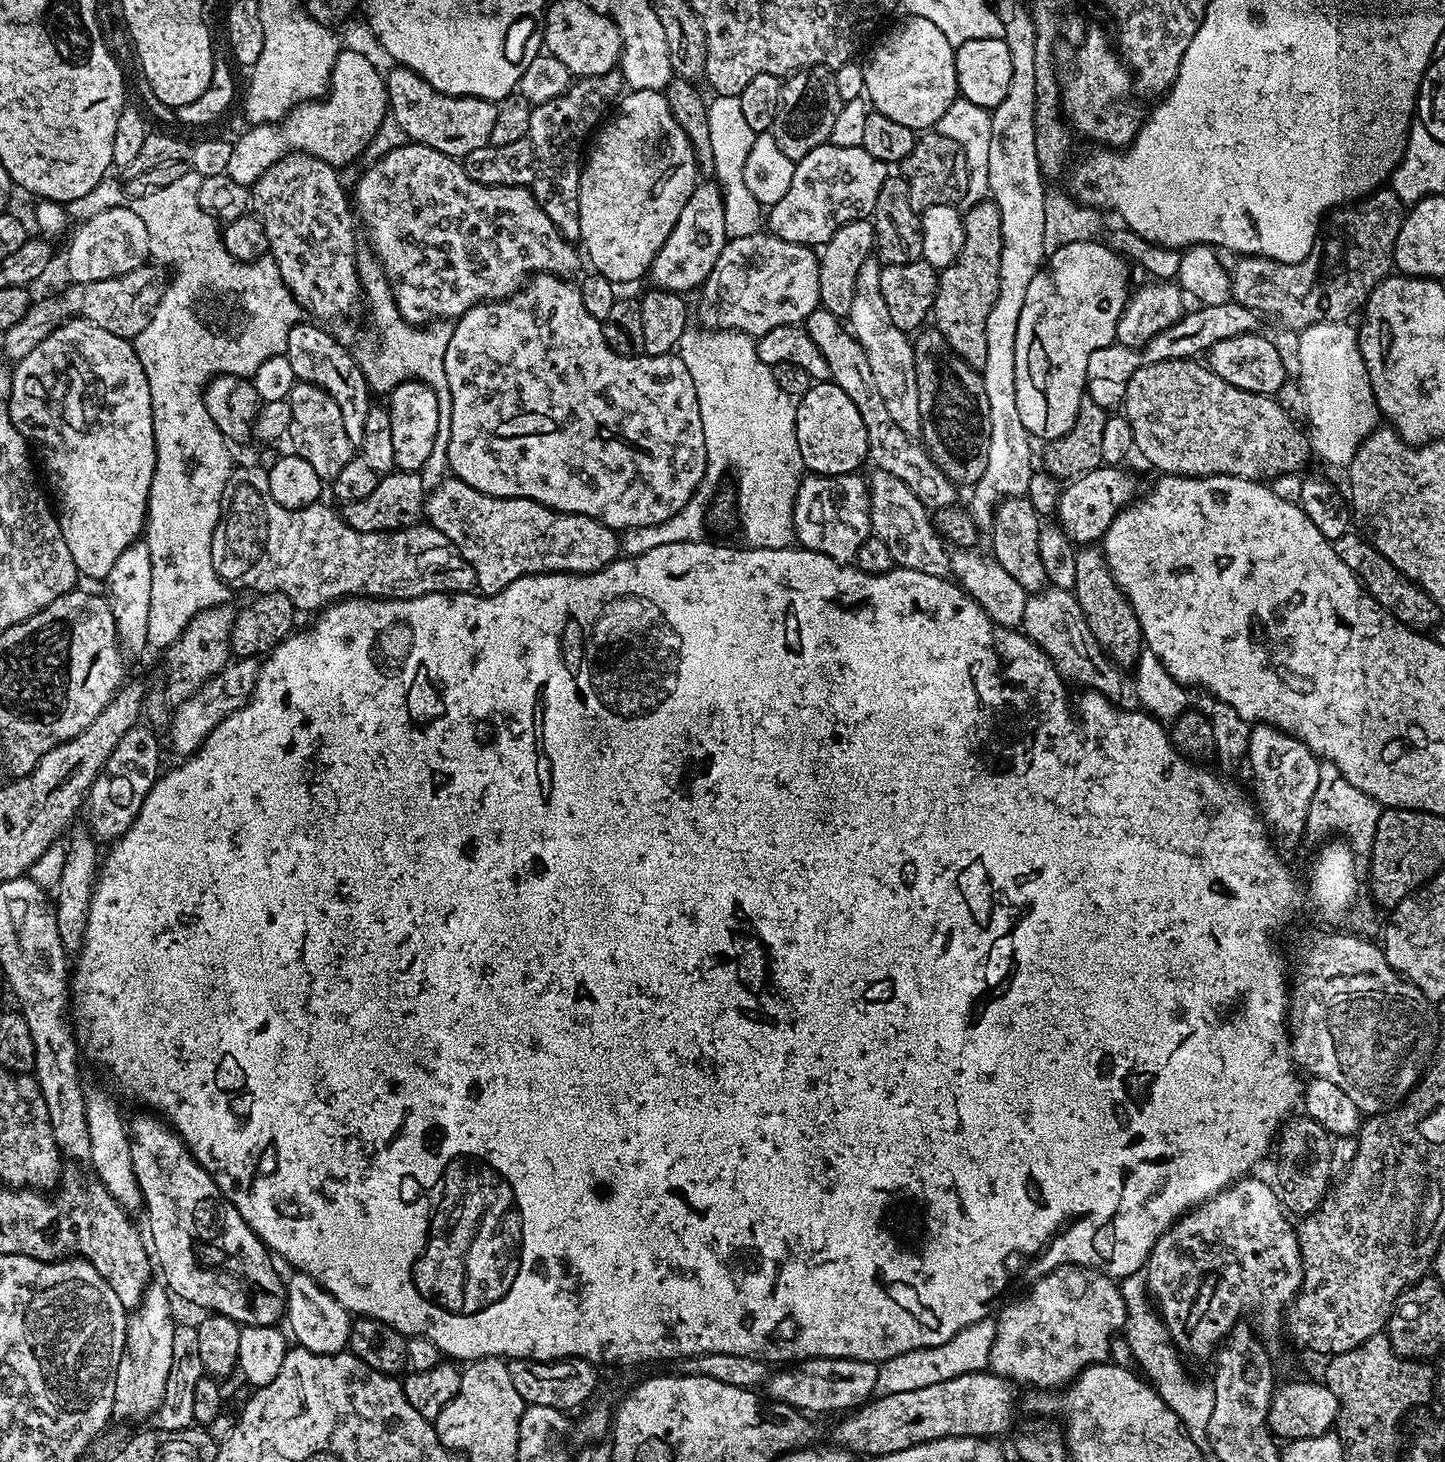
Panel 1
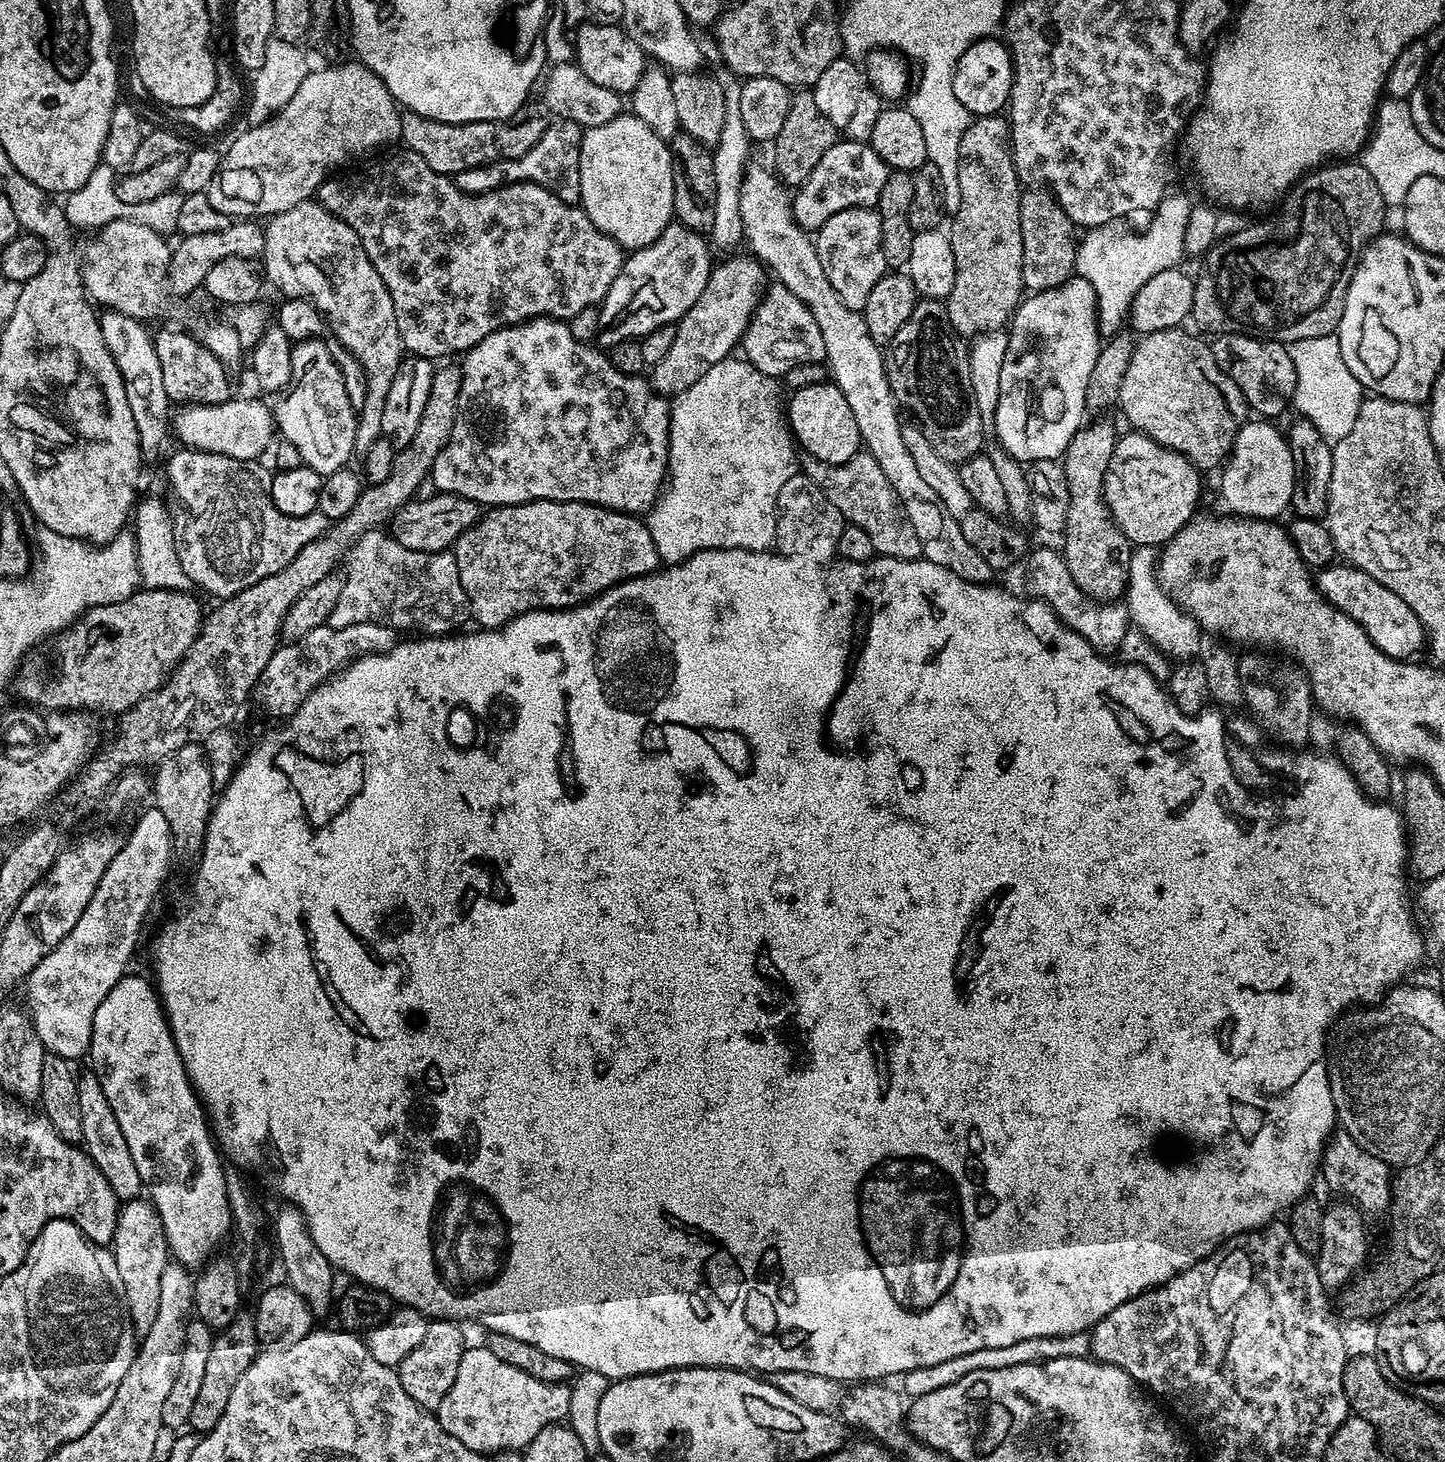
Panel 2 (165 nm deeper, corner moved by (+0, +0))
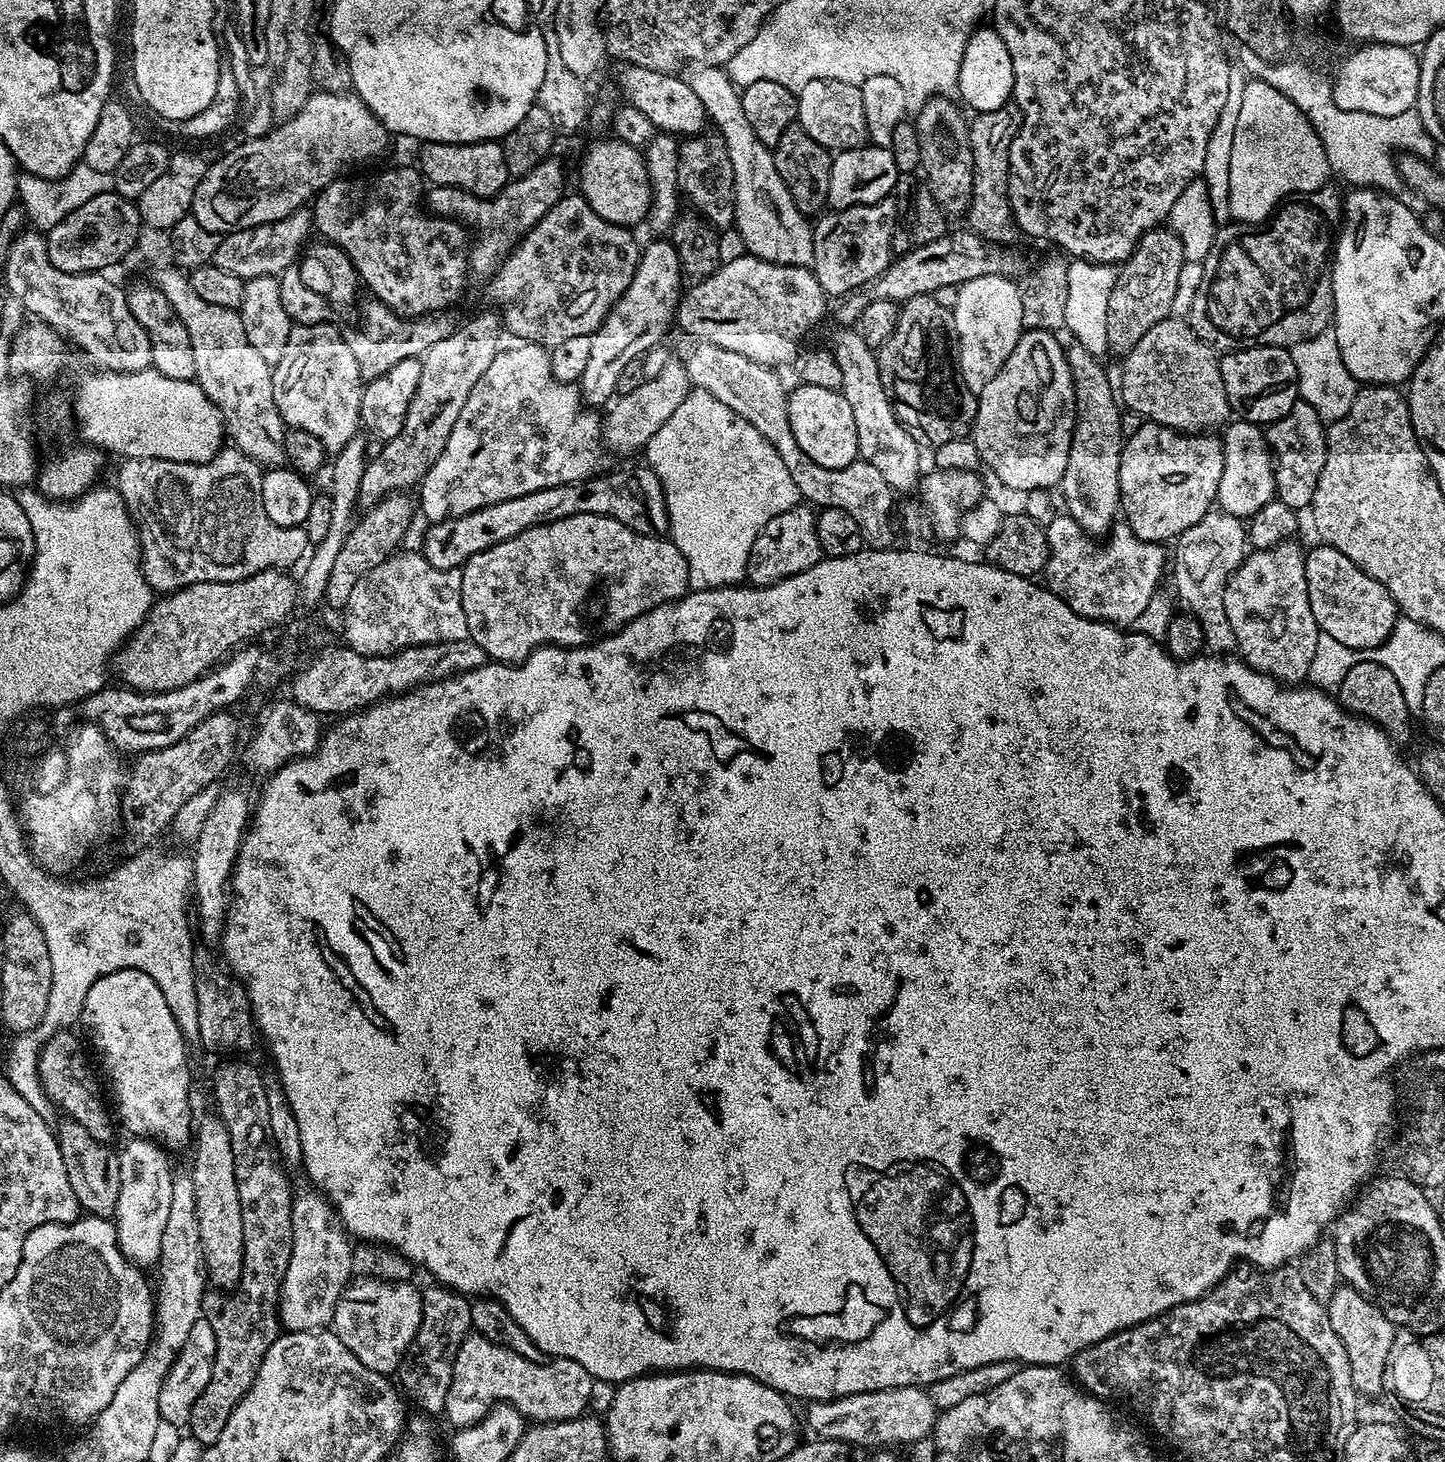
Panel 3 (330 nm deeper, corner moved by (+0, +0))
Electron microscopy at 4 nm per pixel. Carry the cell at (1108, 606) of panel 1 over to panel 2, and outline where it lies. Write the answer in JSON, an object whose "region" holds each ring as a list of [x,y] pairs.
{"region":[[[1104,418],[1083,425],[1071,439],[1062,457],[1069,496],[1062,531],[1062,555],[1071,578],[1084,594],[1100,603],[1111,603],[1125,593],[1132,545],[1113,522],[1104,501],[1105,474],[1118,439],[1118,431],[1110,421],[1100,419]]]}

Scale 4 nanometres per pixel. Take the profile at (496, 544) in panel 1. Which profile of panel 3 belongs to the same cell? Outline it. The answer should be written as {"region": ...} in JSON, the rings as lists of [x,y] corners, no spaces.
{"region":[[[574,514],[570,518],[558,518],[549,524],[539,524],[528,530],[522,530],[522,534],[514,538],[506,538],[506,542],[498,542],[471,556],[460,569],[460,573],[462,574],[462,610],[466,610],[468,639],[482,646],[485,657],[501,664],[519,664],[527,660],[533,650],[543,648],[545,644],[554,644],[561,648],[583,648],[586,642],[595,637],[592,636],[595,632],[608,634],[613,630],[619,630],[643,612],[648,612],[659,604],[671,604],[689,591],[686,560],[682,558],[678,546],[674,546],[671,539],[664,536],[643,536],[630,530],[630,526],[622,526],[622,522],[602,514]]]}

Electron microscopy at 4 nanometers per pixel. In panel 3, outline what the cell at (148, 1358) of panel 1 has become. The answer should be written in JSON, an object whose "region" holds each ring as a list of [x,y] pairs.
{"region":[[[132,1138],[129,1139],[129,1141],[129,1144],[126,1145],[121,1152],[118,1152],[118,1159],[120,1162],[120,1189],[118,1190],[118,1206],[116,1207],[116,1215],[114,1217],[116,1241],[120,1243],[120,1249],[124,1257],[132,1264],[137,1266],[145,1266],[144,1264],[155,1265],[157,1261],[159,1261],[160,1251],[162,1250],[162,1233],[166,1230],[166,1218],[170,1218],[170,1198],[174,1198],[174,1190],[172,1189],[174,1171],[172,1172],[172,1166],[168,1162],[169,1153],[165,1151],[159,1143],[153,1142],[148,1138]]]}

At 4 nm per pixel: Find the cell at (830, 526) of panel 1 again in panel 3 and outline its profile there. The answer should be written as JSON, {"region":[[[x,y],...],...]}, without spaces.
{"region":[[[804,502],[797,503],[795,508],[770,518],[770,522],[766,522],[766,526],[758,534],[750,550],[746,573],[747,583],[765,588],[782,582],[794,574],[802,574],[810,570],[810,566],[817,564],[822,558],[822,553],[816,529],[816,518],[817,513]]]}

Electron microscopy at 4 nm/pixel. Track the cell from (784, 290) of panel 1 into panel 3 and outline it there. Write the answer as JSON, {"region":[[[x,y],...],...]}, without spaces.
{"region":[[[672,358],[669,364],[663,367],[662,372],[656,378],[650,378],[638,387],[638,390],[619,397],[611,405],[612,417],[607,417],[602,435],[609,445],[612,444],[620,452],[628,452],[631,448],[643,449],[662,430],[666,418],[682,406],[682,402],[688,397],[692,388],[690,378],[686,374],[686,366],[679,359]]]}

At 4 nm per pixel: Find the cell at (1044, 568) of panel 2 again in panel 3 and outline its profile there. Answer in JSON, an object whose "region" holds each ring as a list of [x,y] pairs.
{"region":[[[1056,514],[1046,529],[1046,537],[1048,561],[1044,563],[1042,571],[1043,583],[1055,596],[1062,598],[1062,602],[1066,602],[1066,606],[1070,606],[1074,614],[1085,616],[1088,620],[1100,620],[1104,624],[1130,626],[1134,618],[1142,614],[1142,610],[1149,605],[1152,596],[1157,595],[1160,563],[1163,560],[1165,563],[1166,560],[1165,545],[1146,542],[1138,538],[1126,522],[1117,523],[1103,542],[1096,543],[1079,528],[1079,524],[1074,522],[1072,517],[1067,514]]]}

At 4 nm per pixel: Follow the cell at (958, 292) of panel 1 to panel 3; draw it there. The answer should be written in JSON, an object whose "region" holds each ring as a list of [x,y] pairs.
{"region":[[[1011,109],[977,113],[969,123],[968,146],[970,187],[966,211],[967,231],[987,240],[989,244],[1012,246],[1017,242],[1018,229],[1012,216],[1008,197],[1009,150],[1019,128],[1017,115]]]}

